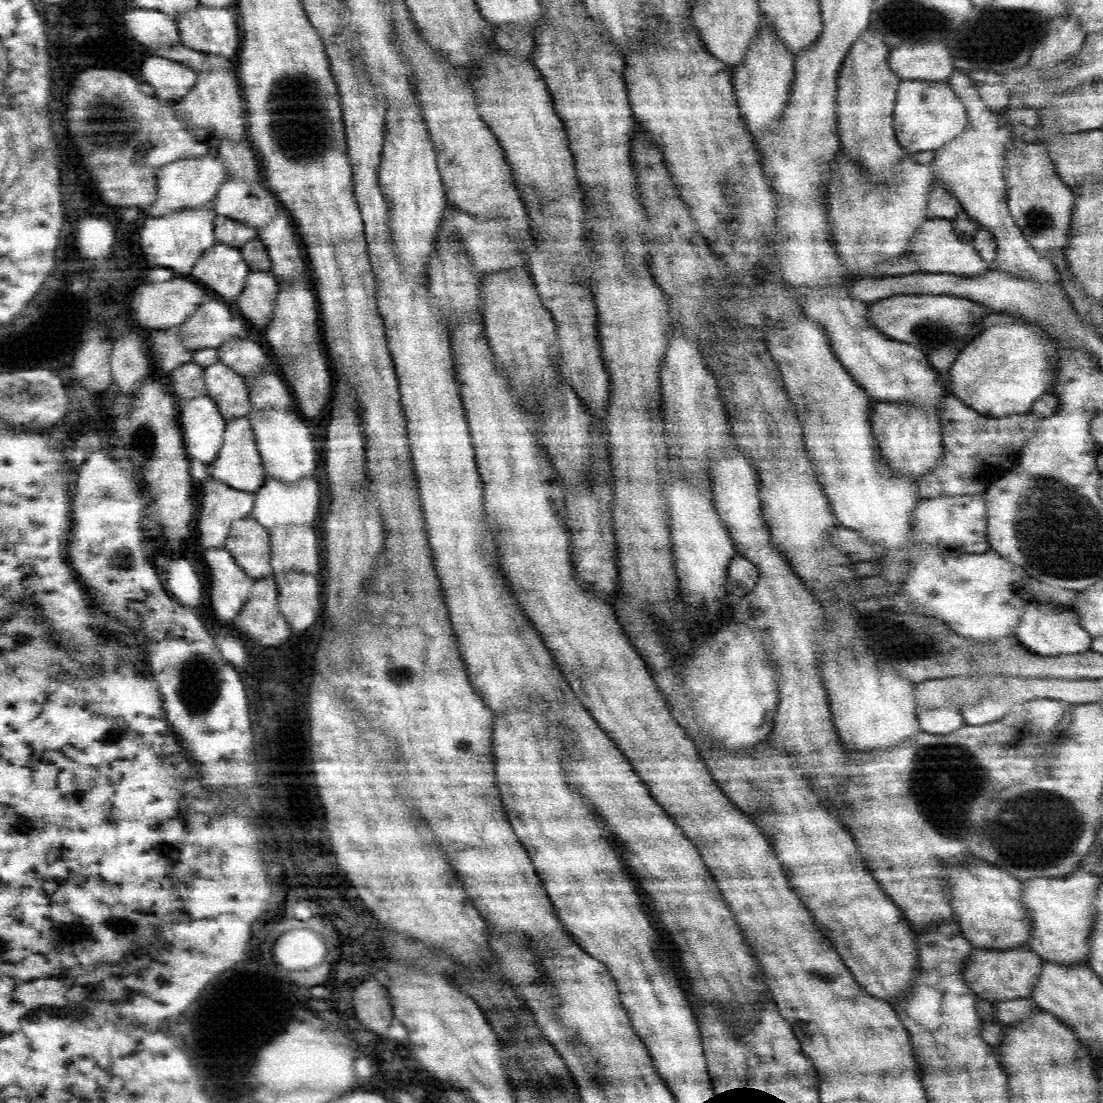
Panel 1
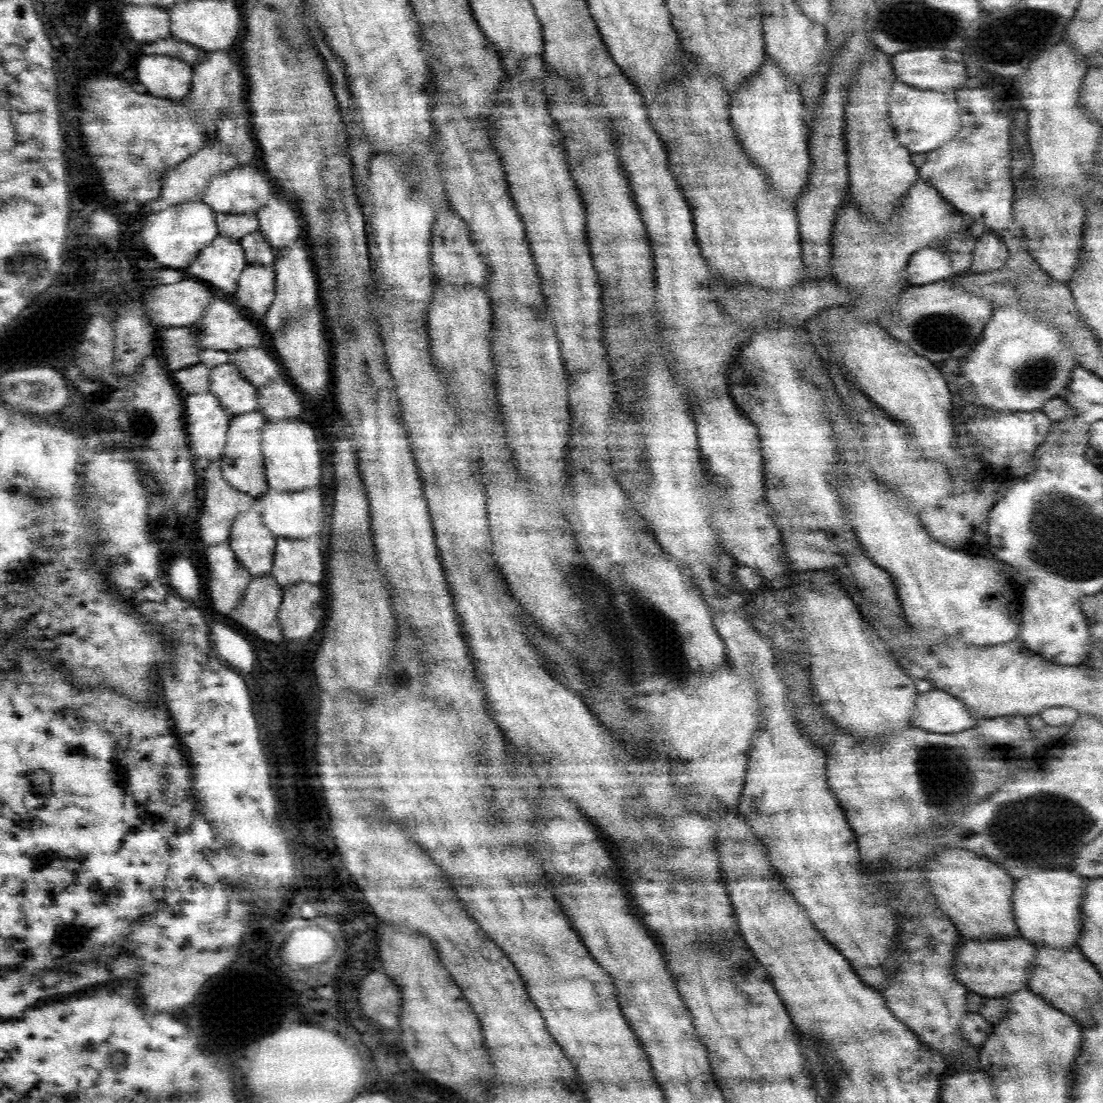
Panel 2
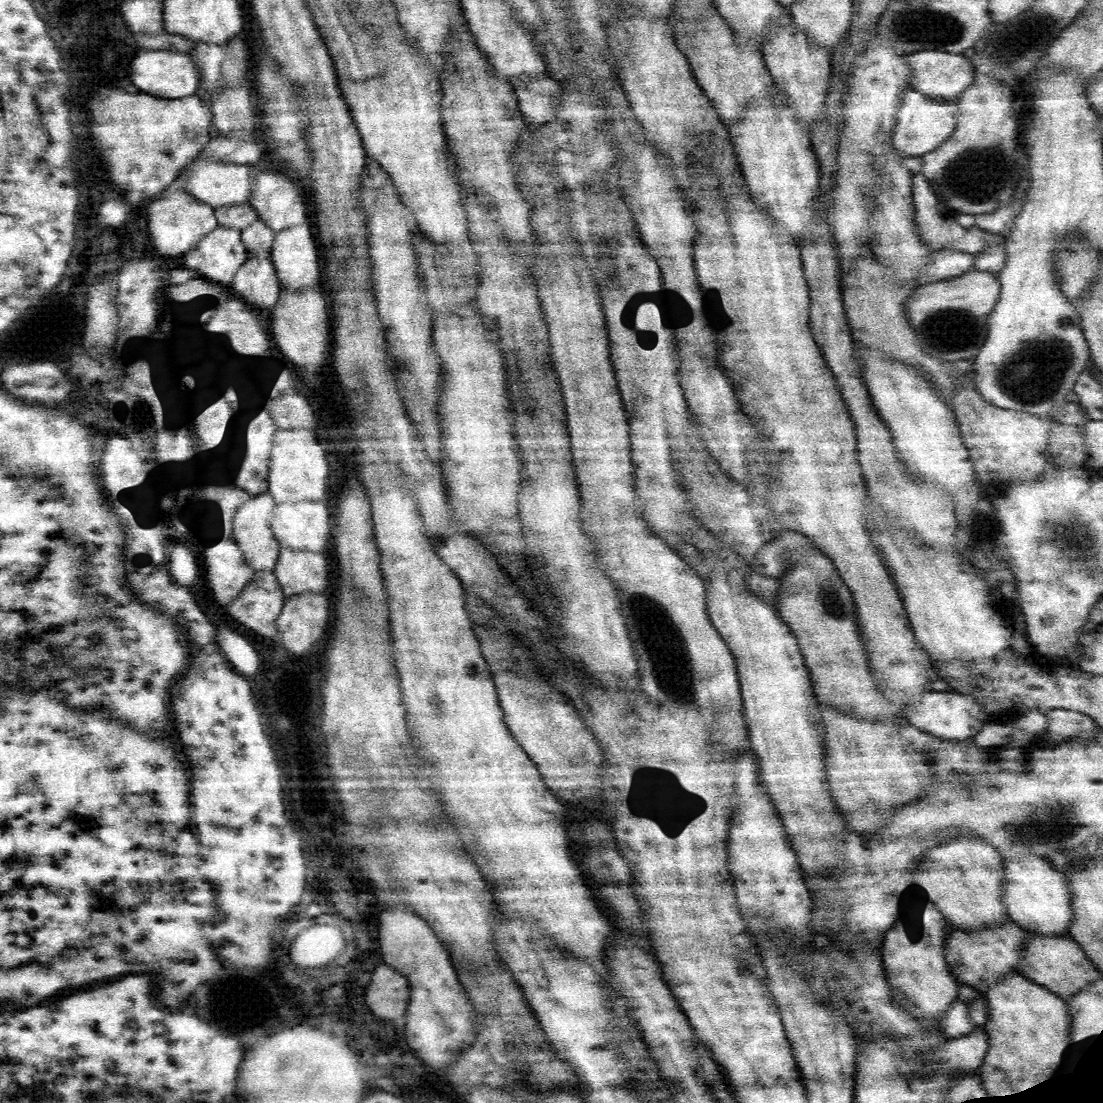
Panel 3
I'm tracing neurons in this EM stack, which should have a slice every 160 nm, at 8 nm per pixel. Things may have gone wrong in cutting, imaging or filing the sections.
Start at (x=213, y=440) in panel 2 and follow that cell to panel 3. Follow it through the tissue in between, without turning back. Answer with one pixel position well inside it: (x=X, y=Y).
(x=215, y=419)

